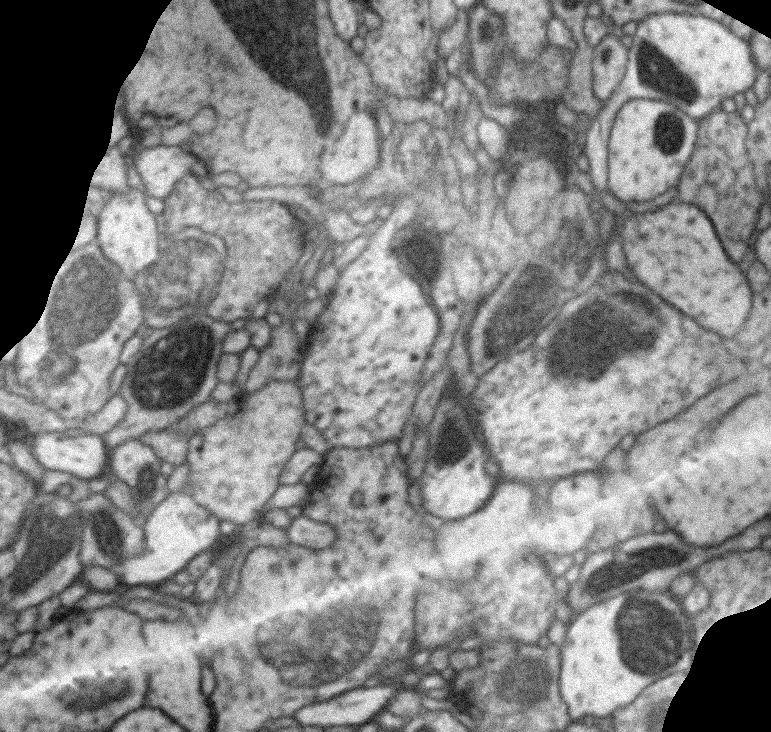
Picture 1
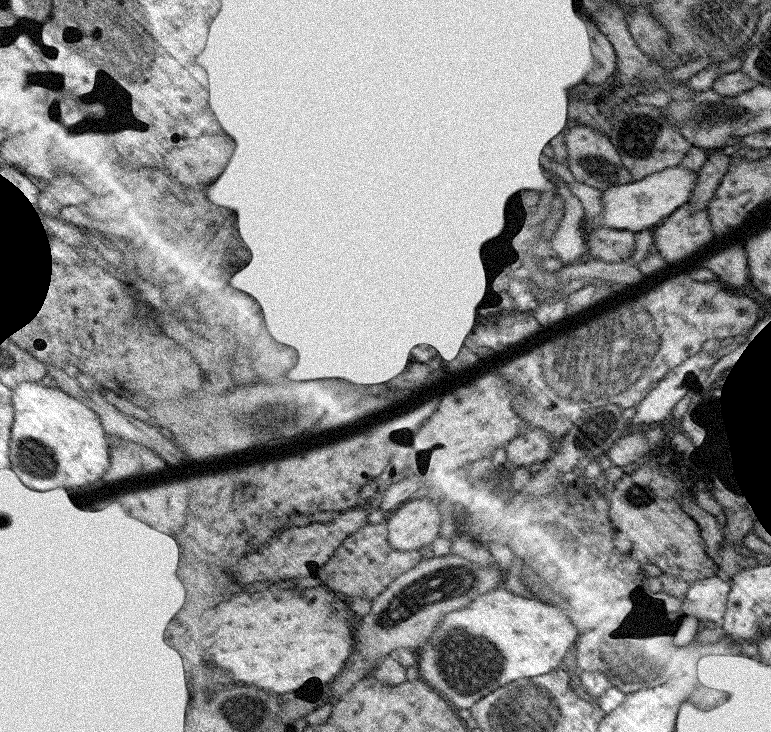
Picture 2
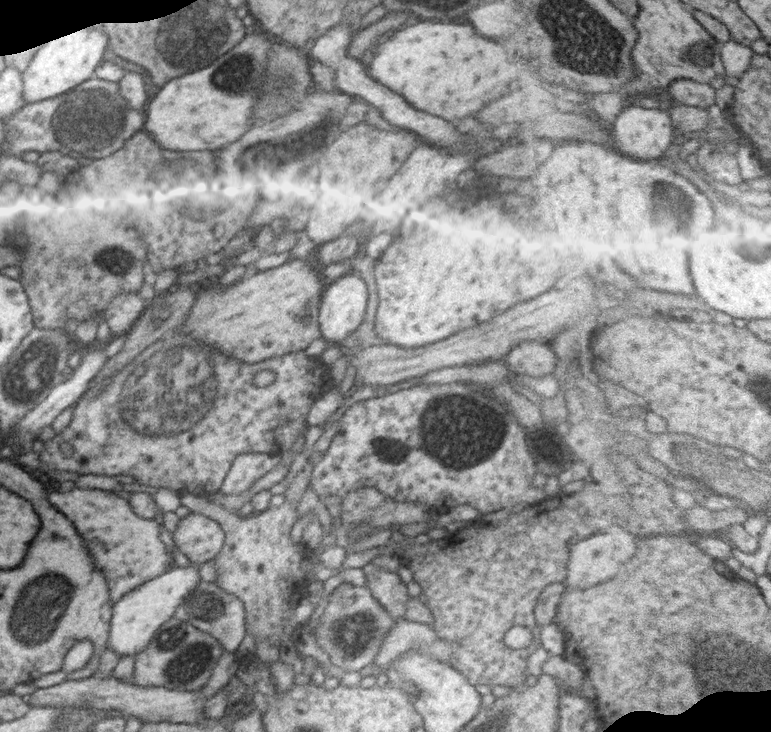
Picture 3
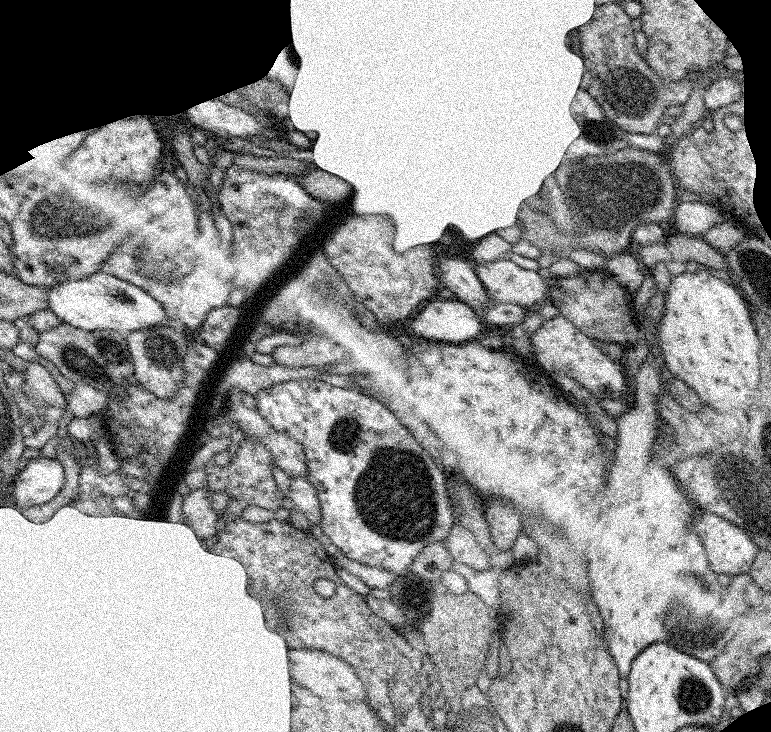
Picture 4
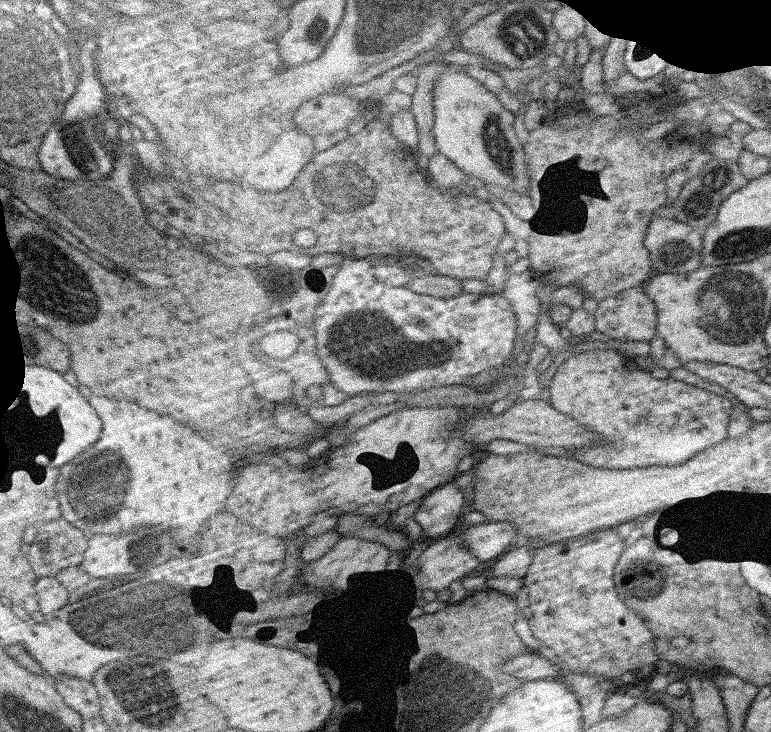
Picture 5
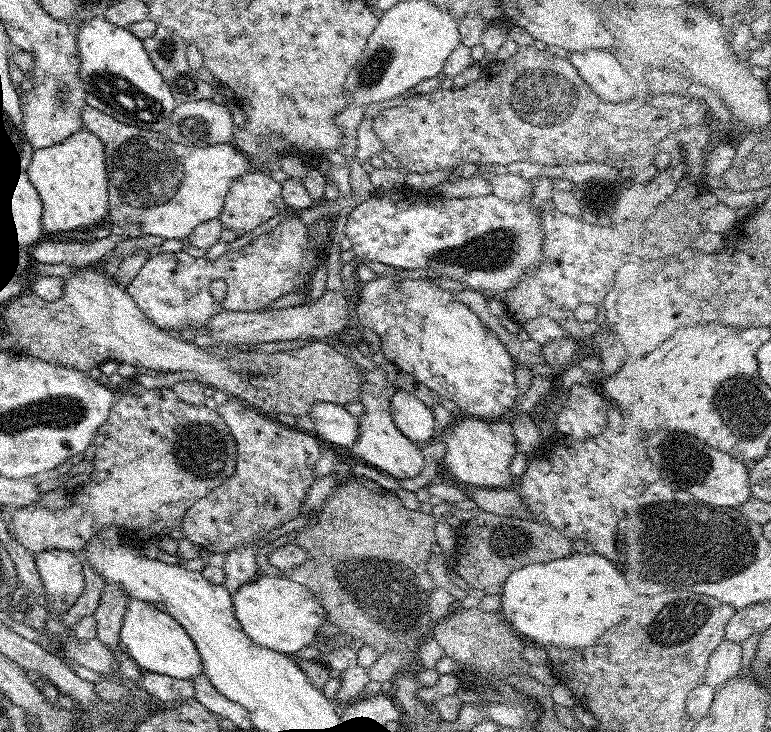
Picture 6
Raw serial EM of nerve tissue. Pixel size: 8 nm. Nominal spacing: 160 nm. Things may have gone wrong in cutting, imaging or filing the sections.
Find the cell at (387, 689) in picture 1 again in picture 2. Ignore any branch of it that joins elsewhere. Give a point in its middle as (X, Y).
(660, 404)

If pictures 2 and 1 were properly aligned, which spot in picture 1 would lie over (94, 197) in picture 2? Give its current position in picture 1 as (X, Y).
(426, 63)

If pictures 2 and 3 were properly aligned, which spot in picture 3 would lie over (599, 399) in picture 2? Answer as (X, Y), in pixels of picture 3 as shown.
(160, 344)

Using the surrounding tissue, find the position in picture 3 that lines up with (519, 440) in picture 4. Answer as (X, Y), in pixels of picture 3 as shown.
(476, 281)

